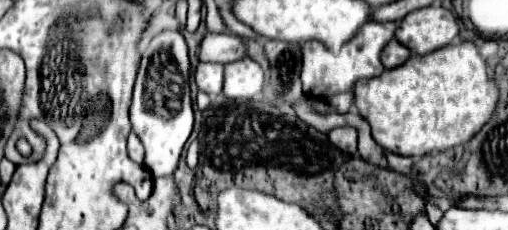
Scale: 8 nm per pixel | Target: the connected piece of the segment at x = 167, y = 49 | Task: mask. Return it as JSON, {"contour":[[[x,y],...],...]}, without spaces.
{"contour":[[[175,29],[155,35],[143,51],[131,101],[131,125],[147,151],[147,169],[153,177],[171,175],[177,169],[183,145],[191,135],[193,109],[189,97],[189,69],[185,39]]]}

